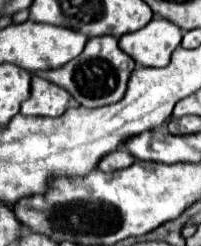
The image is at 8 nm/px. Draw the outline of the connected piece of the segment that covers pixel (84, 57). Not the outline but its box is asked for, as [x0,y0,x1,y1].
[34,36,136,108]

